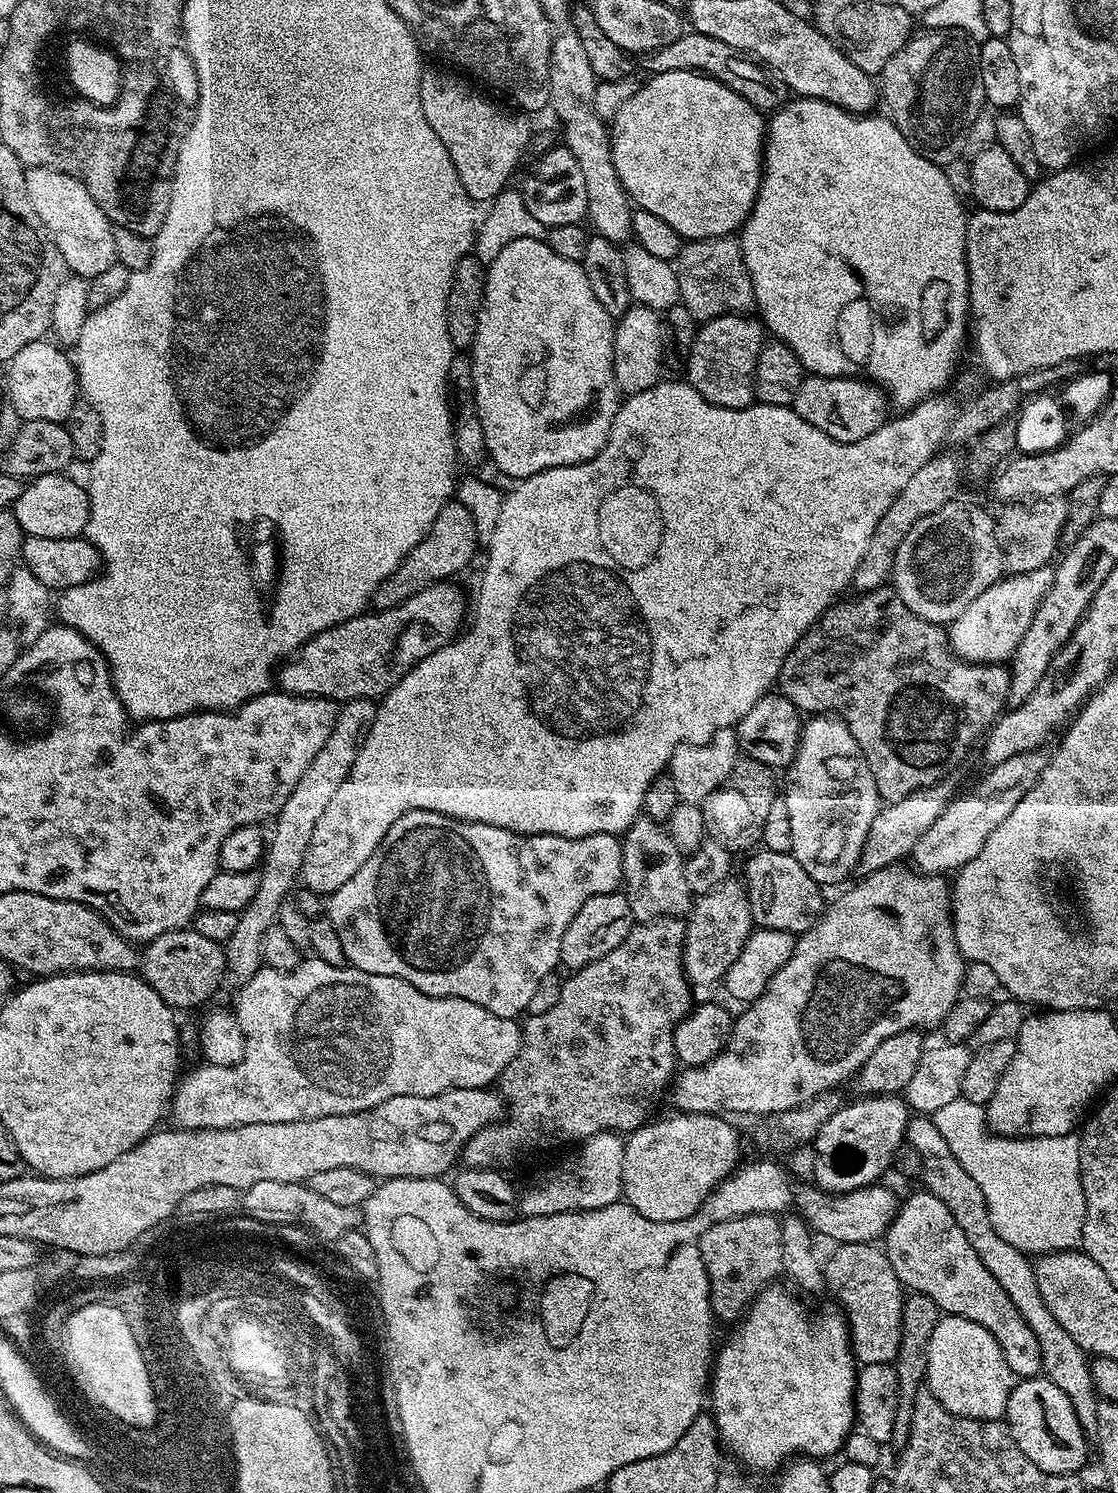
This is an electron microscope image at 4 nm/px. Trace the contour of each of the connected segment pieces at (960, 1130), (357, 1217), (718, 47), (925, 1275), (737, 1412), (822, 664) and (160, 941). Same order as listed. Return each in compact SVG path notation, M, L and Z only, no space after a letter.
M963 1098L950 1102L950 1106L942 1106L942 1110L931 1113L931 1117L942 1138L946 1138L950 1150L954 1150L954 1158L958 1158L966 1174L978 1182L978 1190L982 1190L982 1198L986 1198L994 1230L1006 1238L1010 1246L1025 1254L1070 1252L1081 1247L1084 1238L1084 1191L1080 1181L1079 1135L1031 1138L997 1136L989 1129L985 1109Z
M254 1182L254 1186L243 1189L242 1208L247 1215L257 1219L260 1223L299 1225L305 1228L313 1237L320 1240L335 1242L342 1238L351 1228L360 1228L362 1224L362 1212L360 1208L350 1206L337 1206L335 1202L329 1202L314 1194L314 1190L308 1188L307 1183L301 1182Z
M693 30L681 34L674 42L654 52L643 53L639 60L641 66L652 76L658 73L687 71L697 71L703 75L712 76L724 85L735 89L738 94L742 94L746 102L750 102L750 106L761 110L775 110L782 104L781 89L775 83L772 85L768 81L769 73L755 59L721 40Z
M919 1191L905 1200L903 1197L896 1217L882 1237L882 1247L890 1258L890 1266L894 1266L894 1274L898 1274L905 1289L926 1294L926 1298L939 1306L941 1313L970 1318L970 1322L986 1326L986 1330L994 1334L994 1342L998 1342L1013 1377L1041 1375L1042 1353L1034 1331L1015 1308L1006 1290L998 1286L998 1278L982 1266L982 1258L974 1254L974 1246L970 1246L958 1222L954 1222L954 1214L950 1214L934 1194Z
M769 1286L756 1297L756 1300L748 1307L742 1319L735 1325L736 1328L728 1336L728 1341L724 1345L719 1345L714 1356L714 1363L710 1368L710 1415L716 1430L716 1435L721 1445L728 1448L749 1468L752 1472L772 1472L775 1473L781 1466L787 1465L789 1461L796 1457L821 1458L820 1456L832 1456L841 1451L844 1441L854 1431L854 1421L856 1419L856 1401L854 1393L856 1391L856 1373L858 1371L858 1361L852 1354L852 1342L850 1339L850 1329L847 1319L839 1307L824 1308L816 1317L811 1316L794 1297L787 1287L776 1288Z
M891 587L875 588L873 592L861 592L853 597L853 600L841 599L826 609L823 616L792 647L790 654L782 662L778 691L780 695L790 698L790 702L794 702L794 706L800 709L801 713L831 714L840 719L850 730L850 734L854 734L854 742L858 742L870 766L870 774L874 774L874 786L878 790L881 801L893 804L902 802L902 798L914 794L920 788L928 788L931 784L940 783L949 775L948 771L967 754L976 738L979 735L981 737L1005 711L1010 700L1008 691L1012 677L1003 663L969 664L967 660L960 659L948 647L947 631L941 625L931 624L929 620L918 618L918 614L911 612L906 602L902 602L902 598L898 598L898 594Z
M187 927L147 941L142 948L138 972L150 987L158 990L158 998L162 998L162 1002L166 1002L173 1010L181 1010L206 1003L219 990L224 976L226 980L228 963L221 941L205 938Z

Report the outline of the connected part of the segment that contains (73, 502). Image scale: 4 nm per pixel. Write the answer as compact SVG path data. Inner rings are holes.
M55 472L29 479L22 494L10 509L25 536L38 538L74 538L88 527L90 502L88 490L83 483L71 480L68 474Z

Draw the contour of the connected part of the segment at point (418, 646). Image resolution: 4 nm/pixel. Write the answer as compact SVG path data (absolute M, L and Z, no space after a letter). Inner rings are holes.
M456 582L426 586L426 590L418 590L414 598L406 598L402 606L350 616L338 626L317 632L314 638L310 638L279 665L279 691L288 692L291 696L321 696L333 702L382 698L419 660L434 654L439 648L456 639L461 631L460 619L463 616L464 596Z

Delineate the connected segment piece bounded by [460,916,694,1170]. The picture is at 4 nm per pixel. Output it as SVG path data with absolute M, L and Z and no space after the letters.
M663 916L660 920L651 920L648 924L633 923L628 937L614 950L610 950L610 954L598 958L598 962L590 962L590 966L575 969L569 975L572 977L561 986L560 993L556 996L556 1004L550 1005L545 1012L540 1012L537 1016L529 1015L527 1017L529 1020L523 1021L518 1054L510 1062L510 1066L506 1066L506 1070L502 1070L498 1081L498 1091L501 1100L506 1105L506 1115L499 1122L478 1130L478 1134L474 1134L474 1138L470 1138L470 1142L464 1144L464 1149L460 1151L463 1167L504 1170L507 1169L507 1164L514 1163L519 1156L524 1156L527 1152L540 1152L543 1148L556 1148L559 1144L576 1146L603 1132L631 1134L645 1125L650 1116L648 1111L651 1110L652 1103L663 1092L665 1095L669 1091L670 1085L677 1075L678 1061L674 1050L674 1030L678 1026L678 1022L682 1022L682 1018L688 1015L694 1007L694 999L692 1000L694 988L689 984L688 977L684 974L684 935L687 929L687 923L675 916Z

